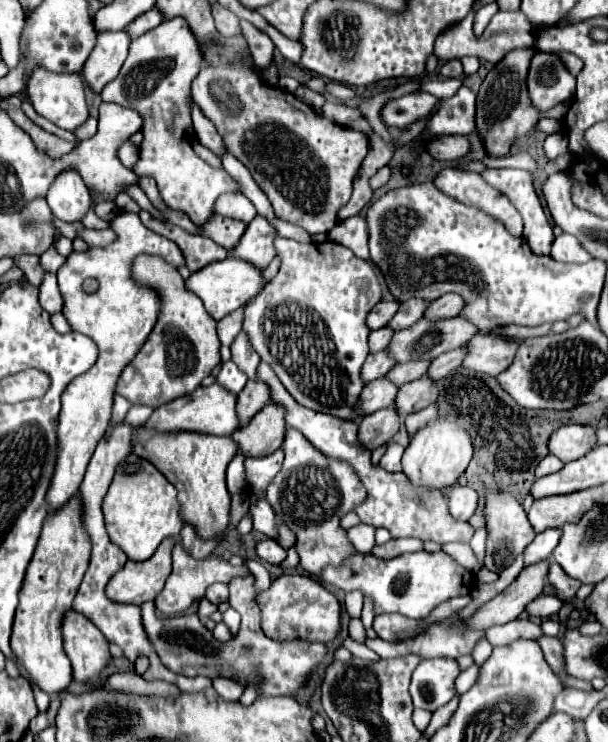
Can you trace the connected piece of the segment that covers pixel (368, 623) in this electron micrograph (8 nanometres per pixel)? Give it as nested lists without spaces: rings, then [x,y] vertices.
[[[364,598],[361,620],[365,628],[370,628],[373,624],[374,612],[371,598]]]

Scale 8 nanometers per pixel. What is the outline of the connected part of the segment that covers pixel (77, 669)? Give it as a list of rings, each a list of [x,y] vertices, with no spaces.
[[[69,610],[63,618],[63,648],[73,666],[73,680],[87,682],[93,690],[107,686],[103,672],[111,662],[109,642],[95,624],[75,610]]]

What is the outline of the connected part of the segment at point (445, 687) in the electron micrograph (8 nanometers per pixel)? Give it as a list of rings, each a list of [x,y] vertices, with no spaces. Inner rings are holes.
[[[451,658],[421,660],[413,672],[411,696],[415,708],[435,712],[455,696],[455,678],[459,666]]]

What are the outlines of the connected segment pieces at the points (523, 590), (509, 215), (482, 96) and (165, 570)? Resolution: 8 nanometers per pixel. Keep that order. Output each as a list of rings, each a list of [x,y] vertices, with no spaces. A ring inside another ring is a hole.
[[[543,560],[523,568],[523,572],[515,578],[509,588],[505,588],[499,596],[495,596],[489,604],[483,604],[475,612],[475,616],[471,618],[471,626],[487,630],[491,626],[517,620],[519,614],[525,612],[527,604],[543,594],[549,564],[549,560]]]
[[[447,168],[447,170],[439,172],[433,182],[441,192],[453,196],[455,200],[459,200],[463,204],[477,206],[479,210],[487,212],[489,216],[501,220],[511,234],[519,236],[519,230],[523,226],[521,214],[515,210],[515,206],[509,202],[509,198],[503,192],[489,186],[485,182],[485,178],[479,176],[477,172]]]
[[[515,48],[511,50],[499,64],[491,68],[491,72],[485,76],[479,94],[477,94],[477,128],[479,134],[485,138],[485,146],[491,156],[507,156],[513,140],[517,136],[527,134],[539,118],[555,118],[561,120],[568,112],[568,102],[560,103],[555,108],[541,112],[535,110],[527,92],[527,72],[531,58],[535,56],[533,48]]]
[[[163,540],[157,552],[145,562],[127,560],[127,564],[113,574],[105,592],[111,602],[141,606],[145,600],[153,600],[165,586],[171,574],[171,540]]]

